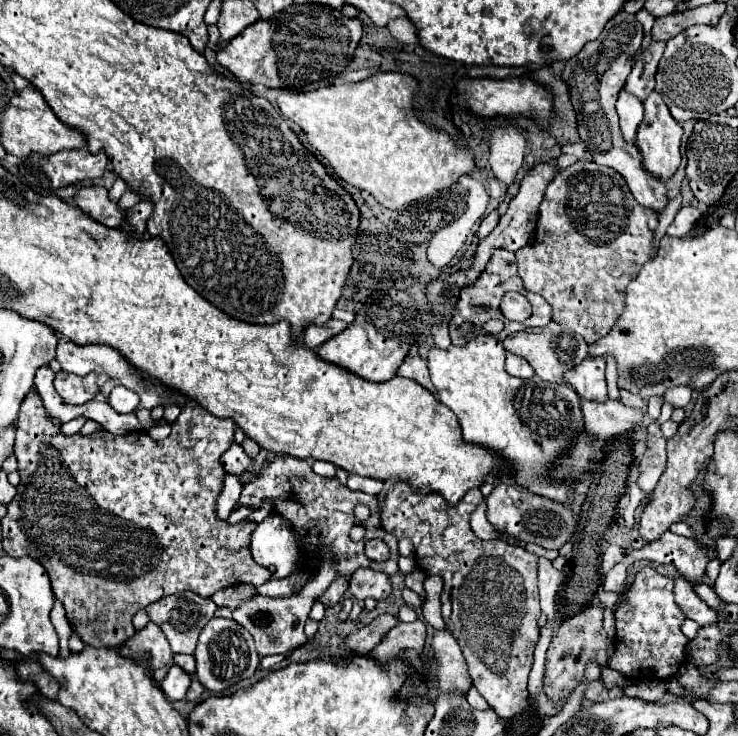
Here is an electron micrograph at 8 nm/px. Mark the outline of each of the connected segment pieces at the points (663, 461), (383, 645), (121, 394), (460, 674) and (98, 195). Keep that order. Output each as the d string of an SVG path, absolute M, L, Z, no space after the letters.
M651 423L647 427L647 450L639 457L639 475L635 481L641 491L653 491L657 487L667 465L666 443L660 425Z
M399 621L387 635L373 647L369 657L375 657L377 661L385 663L391 659L399 659L401 653L405 651L417 651L419 657L423 657L425 649L425 623L423 621L413 621L413 623L403 623Z
M117 385L111 395L109 395L109 405L117 411L117 413L131 413L137 409L139 405L139 395L123 385Z
M449 629L435 631L433 635L433 661L437 665L437 687L439 695L461 693L463 697L473 687L467 661L459 649L459 643Z
M99 185L79 189L79 193L75 195L75 203L81 211L107 227L119 227L127 219L127 209L121 209L119 203L111 201L109 191Z

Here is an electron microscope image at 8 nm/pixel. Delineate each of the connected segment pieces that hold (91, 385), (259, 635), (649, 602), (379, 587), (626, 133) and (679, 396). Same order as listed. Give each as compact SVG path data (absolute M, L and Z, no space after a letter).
M59 371L55 375L53 385L55 385L57 393L61 395L61 399L65 403L71 403L71 405L83 405L83 403L91 401L99 393L99 385L97 385L97 375L95 373L89 373L85 377L77 377L73 373Z
M327 555L321 561L321 567L317 571L317 577L309 585L305 585L299 593L295 593L295 595L287 597L287 599L271 599L271 597L257 595L249 603L243 603L241 607L237 607L233 611L233 619L253 635L259 657L273 655L273 653L287 655L289 651L293 651L295 647L301 647L305 643L303 627L305 627L305 621L307 621L309 613L311 613L313 601L317 597L321 597L323 591L337 579L337 573L335 571L337 571L335 569L335 559L331 555Z
M645 565L641 571L637 571L631 587L623 593L623 603L615 609L615 621L617 621L617 653L613 659L609 659L609 667L631 677L631 679L667 679L677 673L681 663L685 661L685 645L687 637L681 633L681 625L687 619L677 603L673 601L673 579L663 577L657 573L655 567Z
M361 567L351 575L351 593L355 599L363 601L367 597L385 599L391 593L389 575L383 571L375 571L371 567Z
M621 91L621 97L617 99L617 115L621 121L623 139L629 145L637 145L635 137L637 137L637 127L643 117L643 103L637 97L629 95L627 91Z
M669 387L663 397L673 407L687 407L691 401L691 389L689 387Z

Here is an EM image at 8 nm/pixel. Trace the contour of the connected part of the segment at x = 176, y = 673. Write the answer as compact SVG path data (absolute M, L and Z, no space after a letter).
M171 665L161 687L163 687L167 699L177 701L177 699L185 699L187 691L189 691L189 687L191 687L191 681L193 681L193 675L185 673L185 671L183 671L181 667L177 667L177 665Z

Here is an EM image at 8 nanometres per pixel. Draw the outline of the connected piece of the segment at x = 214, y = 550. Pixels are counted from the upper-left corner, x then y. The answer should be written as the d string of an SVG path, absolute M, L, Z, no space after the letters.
M35 389L25 397L25 401L21 405L19 429L17 429L17 437L15 437L15 457L19 461L21 483L17 487L17 495L7 505L7 515L3 517L3 531L5 531L3 549L9 557L15 557L15 559L31 557L45 565L47 575L51 577L53 593L65 605L67 619L75 625L77 633L81 633L81 639L93 647L115 647L115 645L121 645L127 639L131 639L135 635L135 627L131 623L133 615L137 611L145 609L149 603L159 601L161 597L167 597L167 595L173 595L173 593L179 593L185 589L195 591L201 597L211 597L215 591L237 585L237 583L263 585L273 577L273 573L267 567L257 565L251 555L249 545L251 545L251 535L257 527L257 523L255 521L239 521L239 523L231 525L217 517L217 497L223 491L223 477L225 477L225 469L219 463L219 459L231 447L237 425L231 419L219 419L219 417L211 415L197 401L187 401L181 415L173 421L171 427L173 427L173 431L165 441L153 441L145 431L133 431L129 435L111 435L107 431L103 431L101 435L95 435L95 433L63 435L61 429L49 419L47 409L43 407L43 399L39 397L39 393Z

